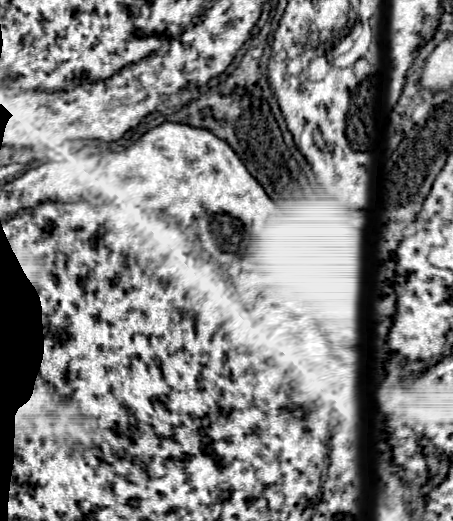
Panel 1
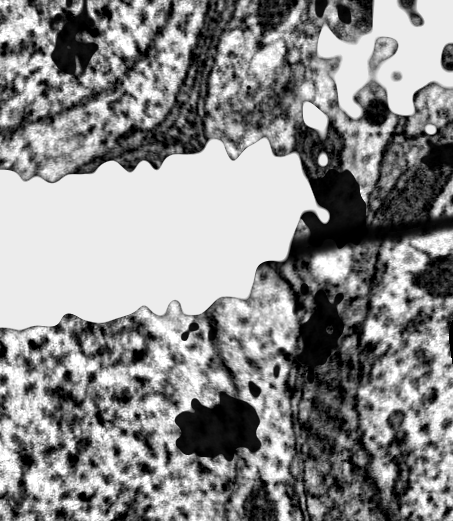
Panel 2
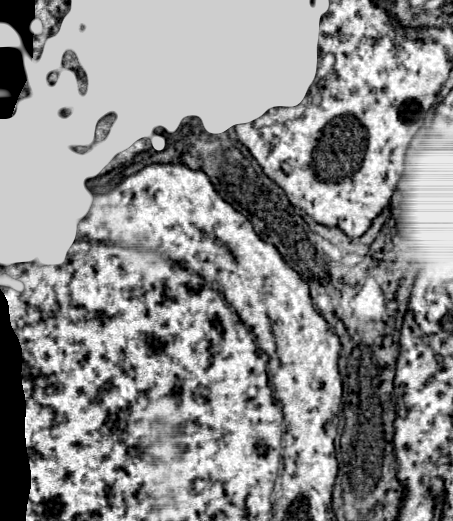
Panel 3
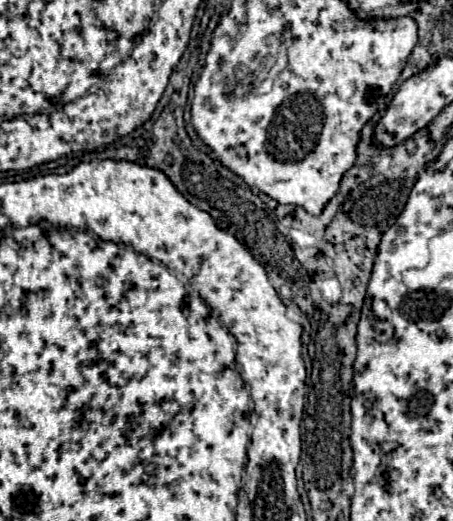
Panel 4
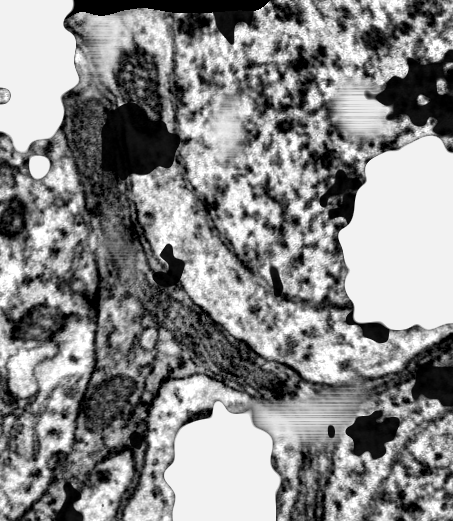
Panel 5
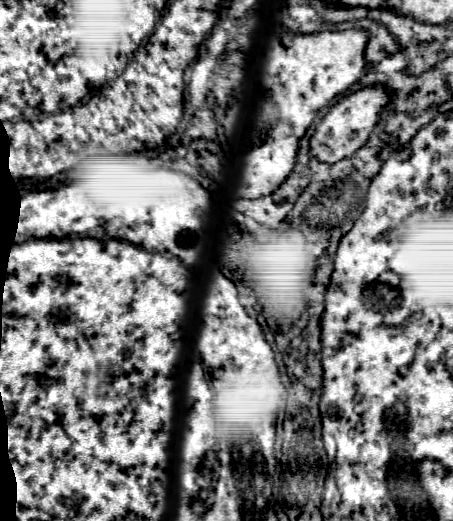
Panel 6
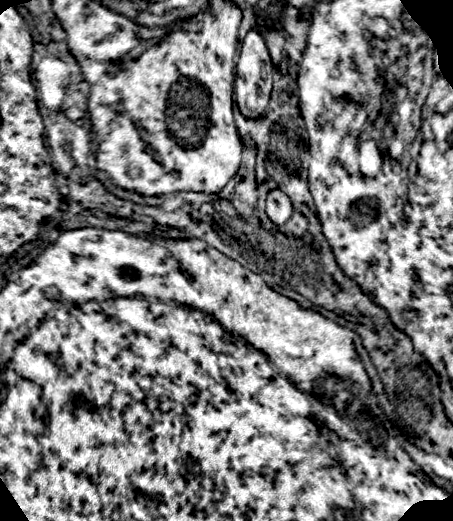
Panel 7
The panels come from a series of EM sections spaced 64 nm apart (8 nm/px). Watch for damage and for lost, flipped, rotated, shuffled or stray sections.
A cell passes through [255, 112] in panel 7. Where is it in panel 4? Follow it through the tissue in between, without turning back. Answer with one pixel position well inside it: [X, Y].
[418, 103]

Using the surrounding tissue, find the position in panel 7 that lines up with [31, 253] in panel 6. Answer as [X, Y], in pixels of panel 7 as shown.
[23, 357]

